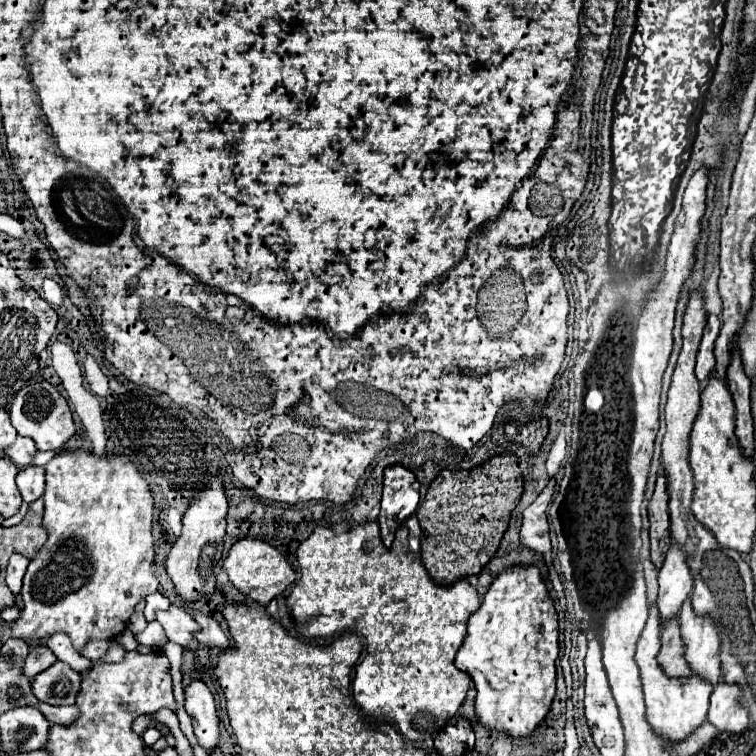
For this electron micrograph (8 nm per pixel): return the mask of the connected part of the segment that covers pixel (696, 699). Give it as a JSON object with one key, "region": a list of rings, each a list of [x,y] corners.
{"region":[[[649,605],[649,619],[637,641],[635,663],[639,667],[641,681],[643,681],[647,721],[649,721],[651,729],[657,735],[667,737],[669,741],[681,741],[707,719],[705,713],[709,709],[709,695],[713,691],[713,685],[709,685],[709,681],[705,681],[703,677],[697,677],[695,673],[691,673],[689,677],[681,677],[681,679],[673,679],[673,677],[665,675],[665,671],[661,669],[661,665],[657,661],[657,653],[661,649],[661,627],[663,625],[661,625],[657,607]]]}

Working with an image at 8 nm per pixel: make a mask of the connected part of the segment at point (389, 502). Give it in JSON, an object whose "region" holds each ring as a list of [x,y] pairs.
{"region":[[[391,465],[385,469],[383,481],[383,499],[381,499],[381,537],[389,547],[393,543],[395,531],[401,523],[415,513],[419,505],[419,481],[417,477],[403,465]]]}

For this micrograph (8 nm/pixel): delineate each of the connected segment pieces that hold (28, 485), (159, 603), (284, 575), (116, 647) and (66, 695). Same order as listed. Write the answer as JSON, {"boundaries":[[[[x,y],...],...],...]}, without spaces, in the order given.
{"boundaries":[[[[29,465],[17,475],[17,487],[25,503],[33,503],[45,493],[45,469]]],[[[153,593],[153,595],[147,595],[147,605],[145,605],[145,619],[147,621],[153,621],[155,619],[155,611],[157,609],[167,609],[171,603],[169,603],[169,599],[165,597],[165,595],[161,595],[161,593]]],[[[253,537],[241,539],[231,547],[227,559],[223,561],[223,569],[227,571],[231,583],[243,595],[251,597],[259,605],[269,605],[269,601],[273,597],[281,595],[287,589],[287,585],[291,585],[295,581],[295,569],[289,563],[289,559],[283,553],[279,553],[277,547],[273,547],[265,541],[253,539]]],[[[111,641],[109,649],[107,649],[107,655],[101,657],[101,661],[105,661],[105,663],[117,663],[117,661],[121,661],[123,657],[125,657],[125,649],[123,649],[117,641]]],[[[57,661],[43,673],[39,673],[33,683],[33,695],[47,705],[73,705],[81,689],[81,675],[69,665]]]]}

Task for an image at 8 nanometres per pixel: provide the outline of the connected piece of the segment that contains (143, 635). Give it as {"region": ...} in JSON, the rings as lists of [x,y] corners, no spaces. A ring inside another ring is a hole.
{"region":[[[149,623],[141,633],[135,635],[135,639],[137,639],[137,643],[141,643],[141,645],[155,645],[155,643],[159,643],[159,641],[165,639],[165,631],[163,631],[163,627],[157,625],[157,623]]]}

